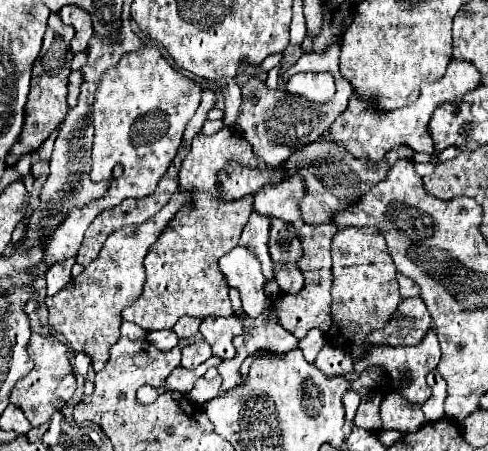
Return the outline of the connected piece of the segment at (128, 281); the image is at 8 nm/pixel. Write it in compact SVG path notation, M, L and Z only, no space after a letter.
M178 188L176 194L170 198L170 202L154 214L154 218L146 220L140 226L124 226L122 230L116 230L106 242L100 252L100 256L84 268L84 272L72 282L60 290L56 296L46 296L48 306L48 324L60 332L68 342L74 354L82 352L90 356L94 372L102 370L108 362L110 348L120 338L120 324L122 324L122 308L132 304L144 290L144 256L148 254L150 246L158 240L158 236L164 232L164 228L170 224L174 214L190 202L192 194L188 190Z

